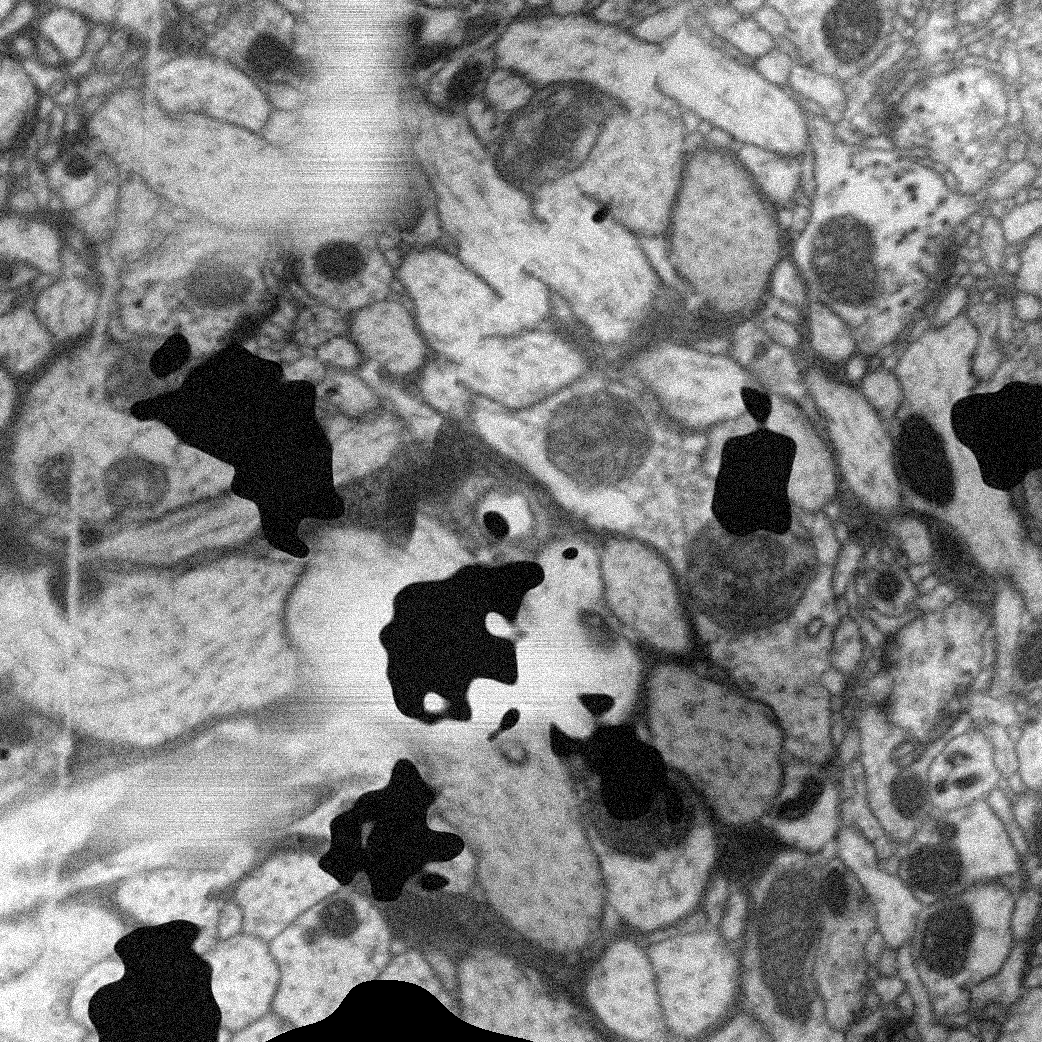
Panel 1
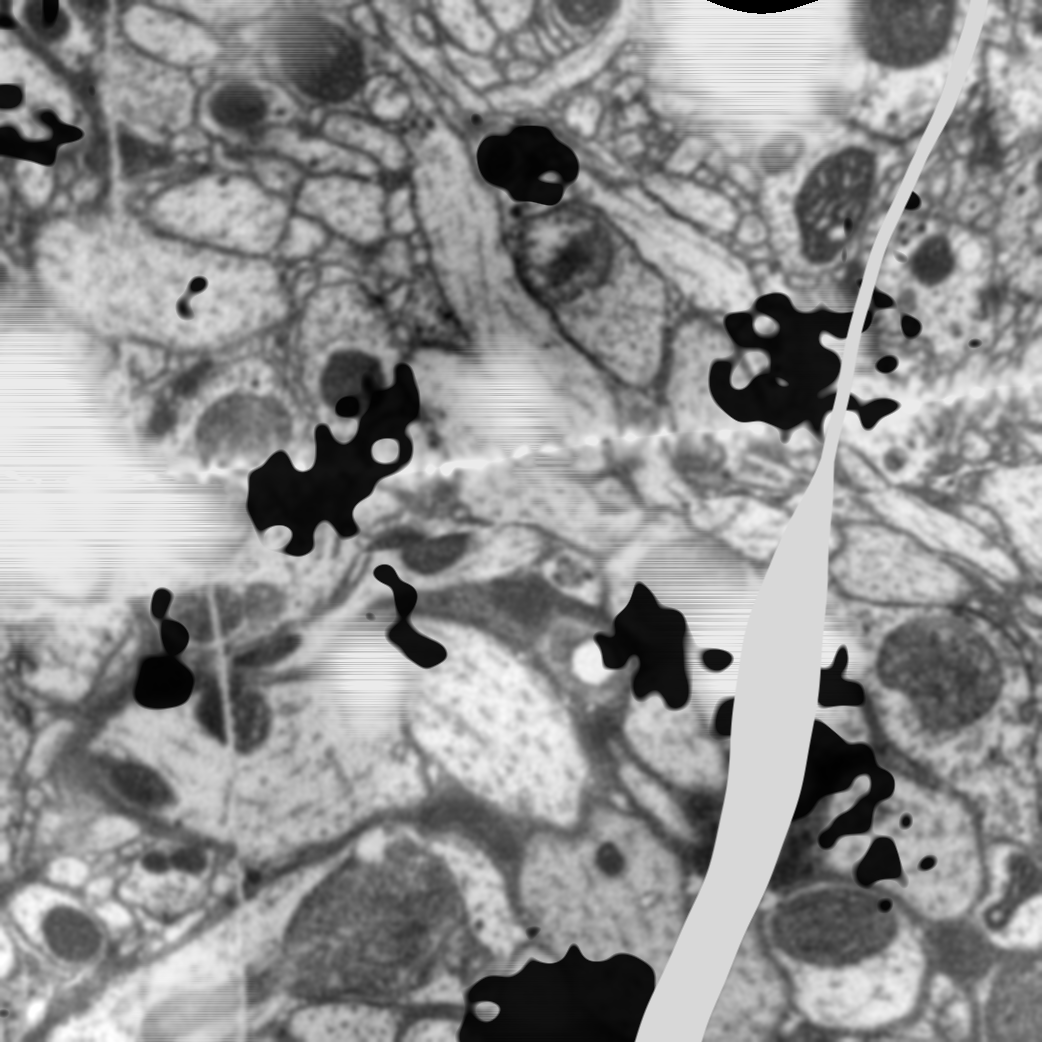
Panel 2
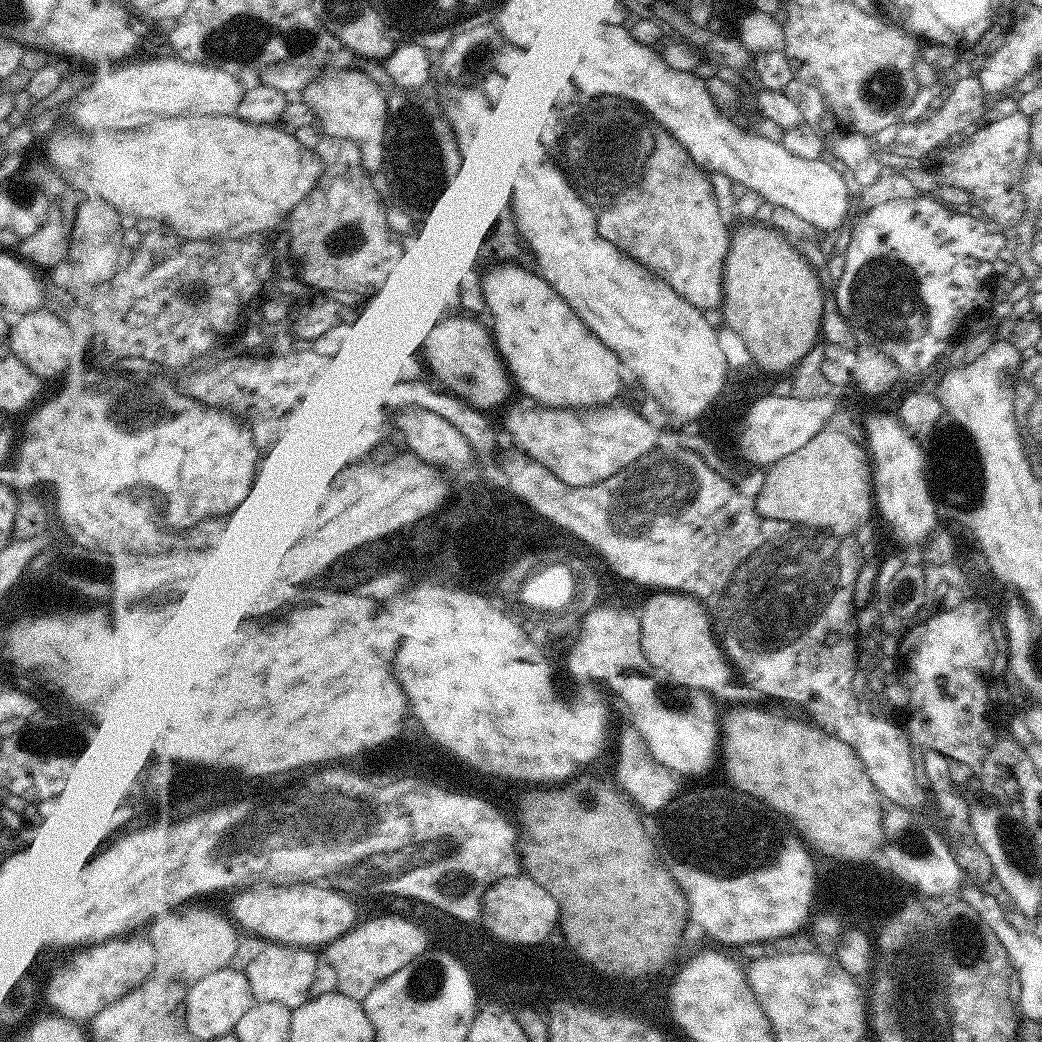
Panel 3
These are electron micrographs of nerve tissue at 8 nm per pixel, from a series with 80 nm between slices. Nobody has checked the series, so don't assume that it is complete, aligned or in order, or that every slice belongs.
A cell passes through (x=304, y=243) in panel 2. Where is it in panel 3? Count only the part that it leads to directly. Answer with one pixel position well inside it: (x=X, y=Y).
(x=265, y=105)

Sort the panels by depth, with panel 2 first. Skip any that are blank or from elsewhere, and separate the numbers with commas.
2, 1, 3

